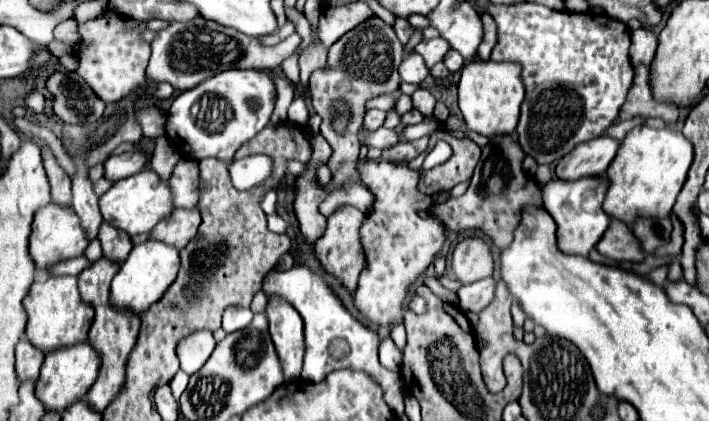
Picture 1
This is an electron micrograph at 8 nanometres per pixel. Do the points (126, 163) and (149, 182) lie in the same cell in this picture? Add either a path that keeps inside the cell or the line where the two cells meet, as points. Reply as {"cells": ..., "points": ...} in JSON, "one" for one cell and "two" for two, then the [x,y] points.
{"cells":"two","points":[[111,183],[135,176],[148,166]]}

